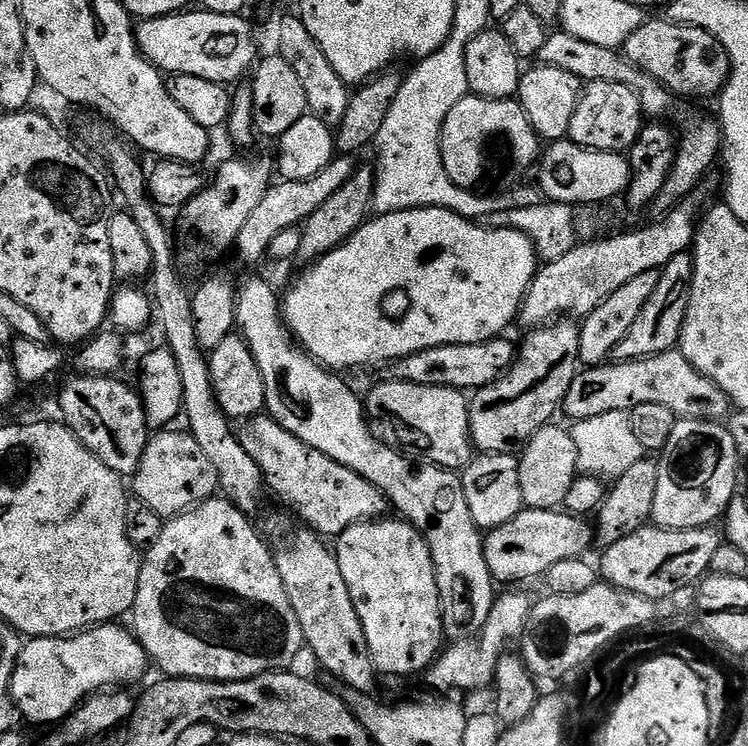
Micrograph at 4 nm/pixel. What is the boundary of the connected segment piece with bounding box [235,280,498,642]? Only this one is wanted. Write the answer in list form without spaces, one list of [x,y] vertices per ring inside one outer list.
[[[246,281],[241,288],[238,288],[238,299],[235,305],[236,322],[242,333],[242,339],[252,351],[254,362],[258,362],[258,370],[264,379],[264,407],[267,415],[278,421],[287,432],[294,434],[294,438],[298,438],[306,446],[314,446],[314,450],[322,450],[326,458],[366,478],[366,482],[374,485],[393,509],[397,508],[400,511],[397,513],[403,519],[424,535],[426,546],[430,546],[430,558],[434,562],[444,635],[452,642],[475,637],[486,622],[486,618],[490,616],[492,601],[496,599],[498,592],[497,589],[492,589],[494,581],[486,566],[484,536],[474,522],[473,516],[470,515],[470,505],[466,503],[463,479],[455,471],[401,454],[395,448],[386,446],[376,439],[361,397],[359,400],[352,393],[351,386],[340,377],[343,375],[325,368],[294,343],[294,337],[285,326],[281,311],[278,309],[278,296],[272,293],[272,288],[266,281]]]

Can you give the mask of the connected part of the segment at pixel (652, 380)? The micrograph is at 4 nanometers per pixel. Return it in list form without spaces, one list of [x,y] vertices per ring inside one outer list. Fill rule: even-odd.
[[[679,350],[647,356],[641,360],[616,360],[577,371],[562,405],[563,415],[575,422],[598,418],[598,414],[631,412],[646,402],[666,406],[681,420],[714,420],[724,422],[730,416],[730,401],[710,378],[698,374]]]

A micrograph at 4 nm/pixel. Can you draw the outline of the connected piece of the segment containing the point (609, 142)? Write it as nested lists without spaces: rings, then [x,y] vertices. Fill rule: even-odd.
[[[590,80],[583,85],[580,101],[574,110],[574,116],[570,118],[567,139],[573,144],[589,148],[590,150],[602,150],[603,152],[627,153],[634,142],[640,136],[640,130],[646,123],[644,111],[640,108],[638,94],[625,84],[611,84],[605,80]]]

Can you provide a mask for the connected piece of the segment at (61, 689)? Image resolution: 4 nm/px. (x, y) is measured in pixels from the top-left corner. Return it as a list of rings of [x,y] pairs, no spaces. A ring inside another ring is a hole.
[[[109,622],[106,624],[98,624],[94,628],[86,628],[83,632],[77,632],[71,636],[38,636],[29,639],[27,643],[23,645],[20,649],[20,657],[16,659],[16,668],[12,672],[12,685],[10,687],[10,695],[12,697],[12,703],[14,705],[15,711],[20,712],[28,720],[33,720],[36,724],[56,724],[59,725],[68,716],[71,716],[89,696],[96,695],[97,692],[102,692],[105,690],[116,690],[121,686],[132,686],[128,684],[136,684],[144,676],[144,671],[150,668],[150,661],[146,650],[140,644],[140,641],[136,639],[135,635],[127,627],[119,628],[121,625],[116,622]]]

